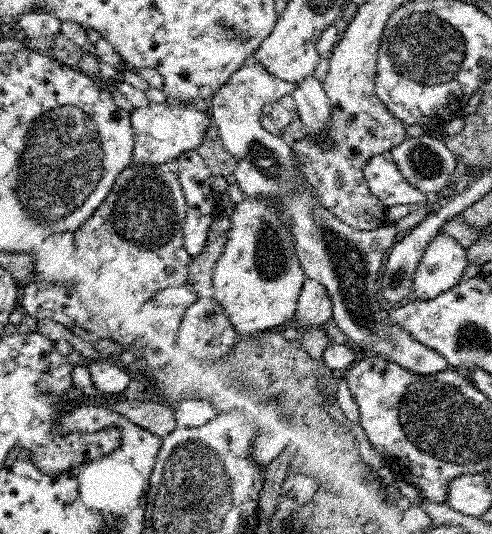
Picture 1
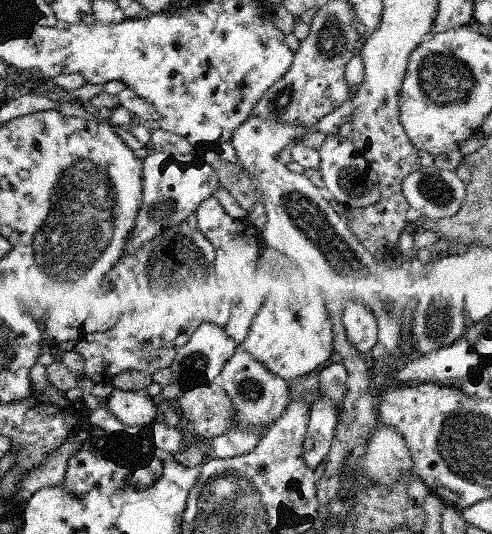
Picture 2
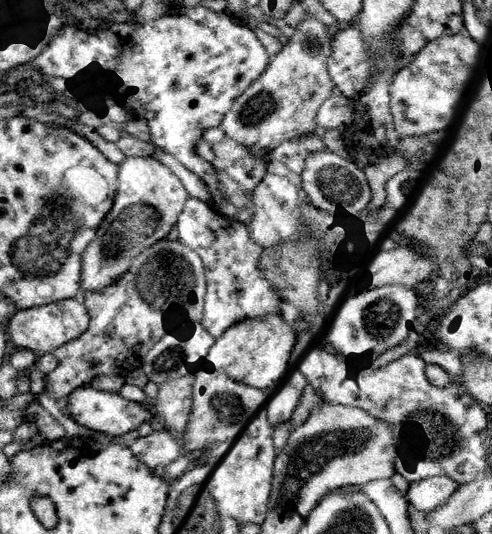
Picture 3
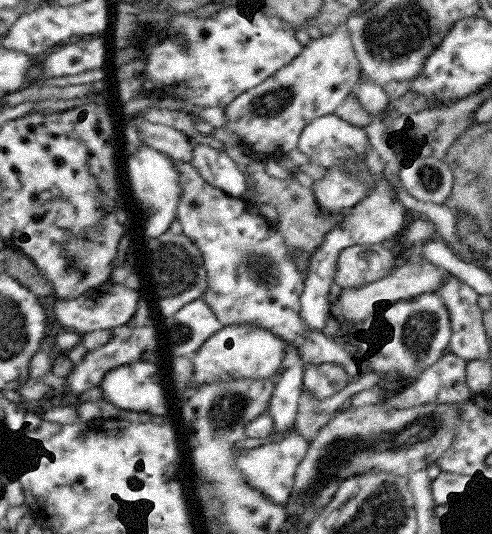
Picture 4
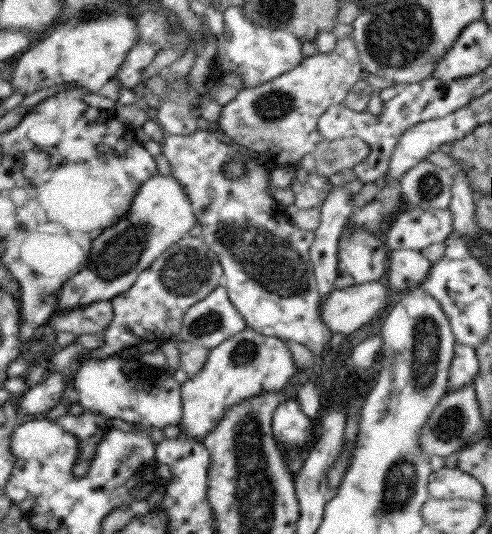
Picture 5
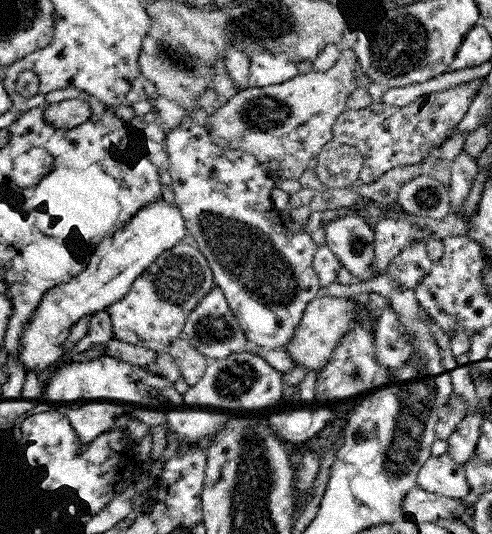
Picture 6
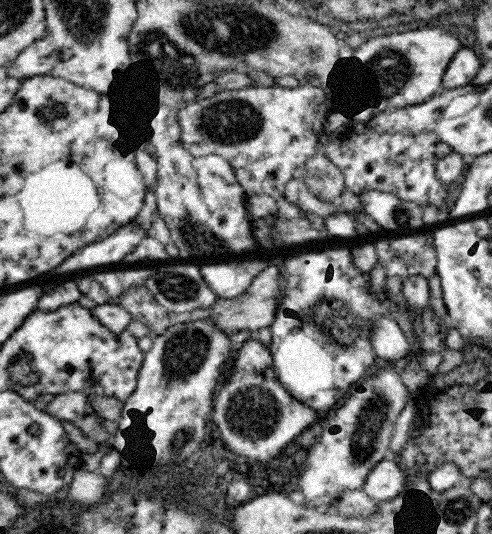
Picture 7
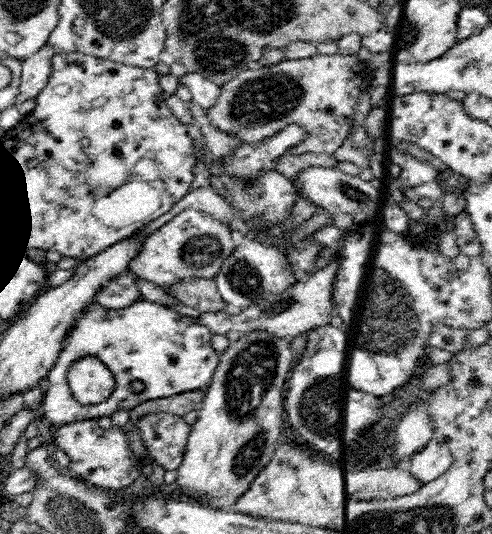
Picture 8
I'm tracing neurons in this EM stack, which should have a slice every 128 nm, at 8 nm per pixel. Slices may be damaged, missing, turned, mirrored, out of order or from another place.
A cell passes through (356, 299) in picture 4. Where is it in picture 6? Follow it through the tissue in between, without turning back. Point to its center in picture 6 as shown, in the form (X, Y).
(326, 321)

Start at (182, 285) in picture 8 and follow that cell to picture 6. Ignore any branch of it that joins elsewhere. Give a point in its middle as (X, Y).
(193, 365)

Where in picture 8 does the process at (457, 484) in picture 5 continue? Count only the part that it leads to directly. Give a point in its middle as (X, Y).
(429, 463)

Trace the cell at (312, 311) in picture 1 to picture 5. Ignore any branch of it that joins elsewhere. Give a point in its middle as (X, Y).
(365, 258)

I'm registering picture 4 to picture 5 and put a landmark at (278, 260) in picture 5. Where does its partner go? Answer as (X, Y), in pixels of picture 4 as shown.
(259, 263)

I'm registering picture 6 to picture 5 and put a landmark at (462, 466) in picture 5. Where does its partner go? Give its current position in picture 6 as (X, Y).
(461, 458)

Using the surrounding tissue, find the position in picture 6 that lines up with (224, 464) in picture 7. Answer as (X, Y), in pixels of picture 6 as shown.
(265, 460)

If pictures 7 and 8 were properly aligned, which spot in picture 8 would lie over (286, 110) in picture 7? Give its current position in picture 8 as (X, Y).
(335, 72)

